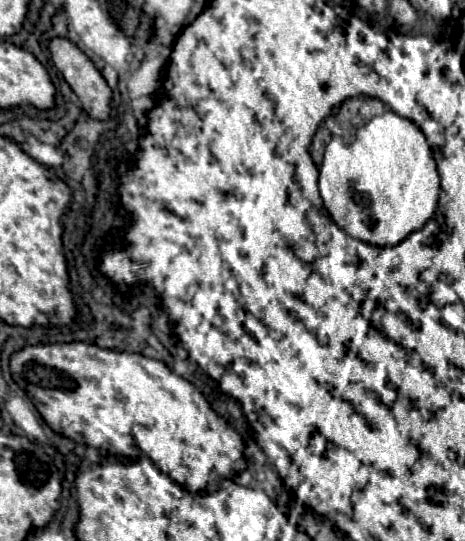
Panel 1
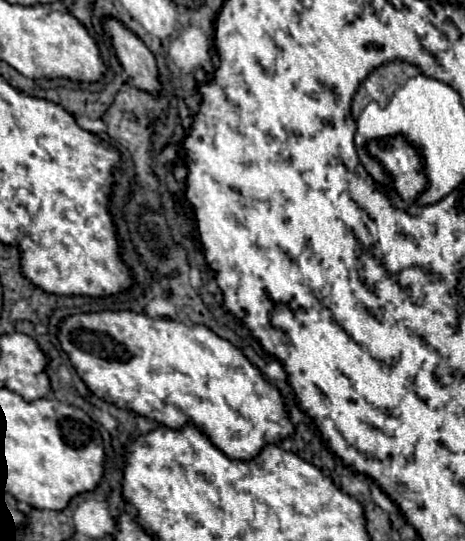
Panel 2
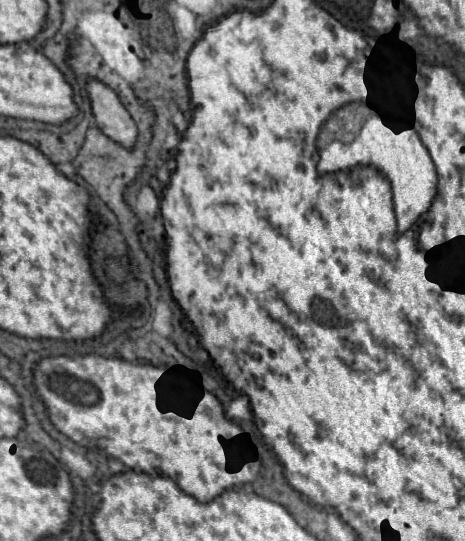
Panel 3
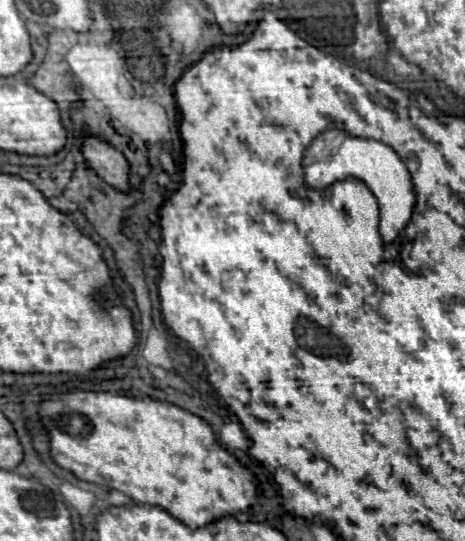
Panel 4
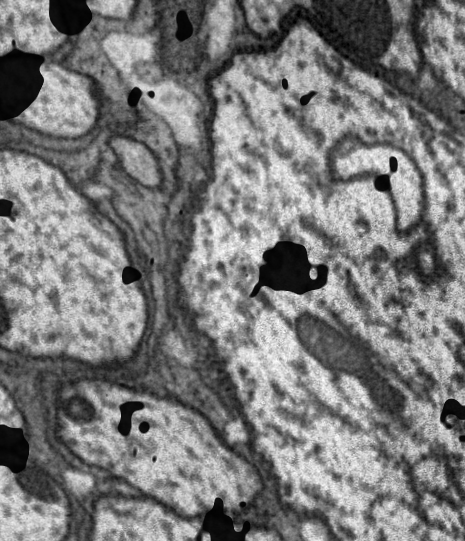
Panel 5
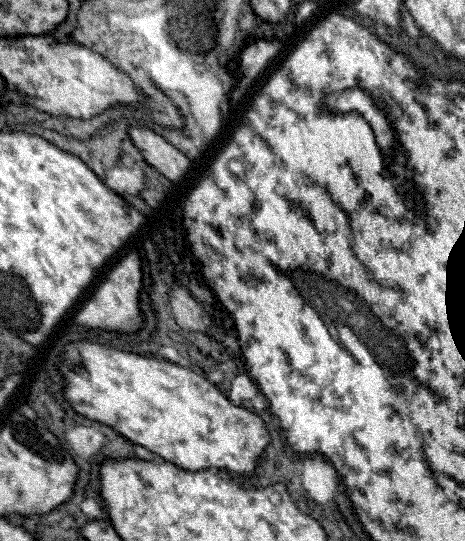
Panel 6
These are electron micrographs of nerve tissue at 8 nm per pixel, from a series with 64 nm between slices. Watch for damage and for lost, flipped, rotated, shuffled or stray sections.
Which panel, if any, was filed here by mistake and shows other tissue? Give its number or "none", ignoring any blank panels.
none

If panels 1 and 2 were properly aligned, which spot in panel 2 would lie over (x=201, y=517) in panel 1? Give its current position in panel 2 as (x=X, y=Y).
(x=240, y=479)

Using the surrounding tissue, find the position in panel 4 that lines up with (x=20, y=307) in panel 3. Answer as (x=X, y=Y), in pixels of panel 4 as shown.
(x=6, y=337)

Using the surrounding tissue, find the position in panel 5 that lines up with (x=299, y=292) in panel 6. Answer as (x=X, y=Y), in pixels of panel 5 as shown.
(x=305, y=343)

